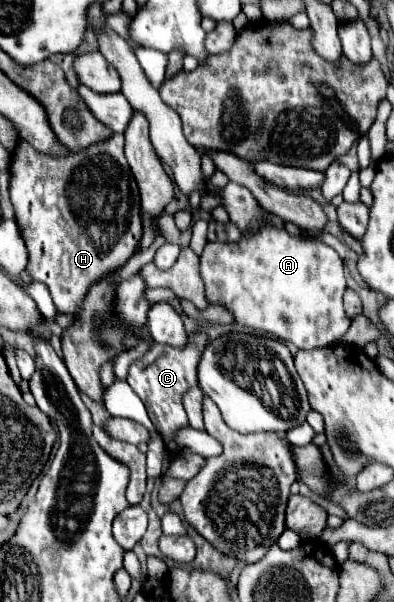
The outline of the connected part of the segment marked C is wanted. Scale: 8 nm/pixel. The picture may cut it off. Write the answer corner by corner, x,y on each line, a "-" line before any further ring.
198,330
194,334
188,334
188,342
182,348
154,342
152,348
160,348
160,350
150,350
144,358
130,364
128,368
128,384
144,402
150,420
164,436
170,436
178,428
188,426
188,418
182,406
182,396
192,386
196,386
196,366
198,366
200,352
206,346
206,340
208,340
208,334
204,330

